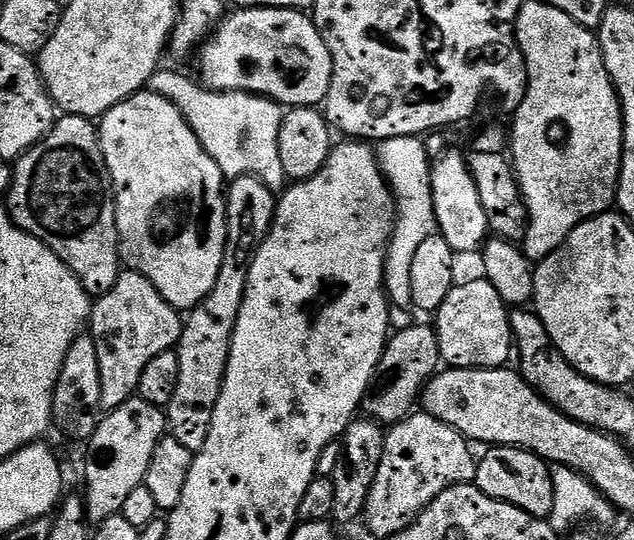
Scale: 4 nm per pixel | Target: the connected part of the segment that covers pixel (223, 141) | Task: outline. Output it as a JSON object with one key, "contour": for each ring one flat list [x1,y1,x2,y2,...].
{"contour":[[157,70,150,81,151,91,157,92,178,106,180,113,186,118,186,122,194,130,198,142,218,162,222,174,226,178,238,176,256,176,265,186,273,190,285,187,286,177,282,170,282,157,278,154,278,134,282,130,285,109,275,100,269,100,267,96,255,96,253,92,214,92,204,87,203,84,183,76,180,72,164,72]]}

